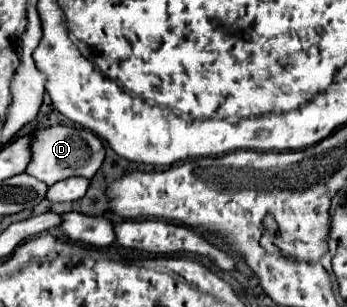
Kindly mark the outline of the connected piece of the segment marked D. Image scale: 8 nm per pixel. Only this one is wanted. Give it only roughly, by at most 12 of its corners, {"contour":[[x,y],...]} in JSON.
{"contour":[[41,127],[25,173],[53,185],[91,179],[101,139],[83,127]]}

